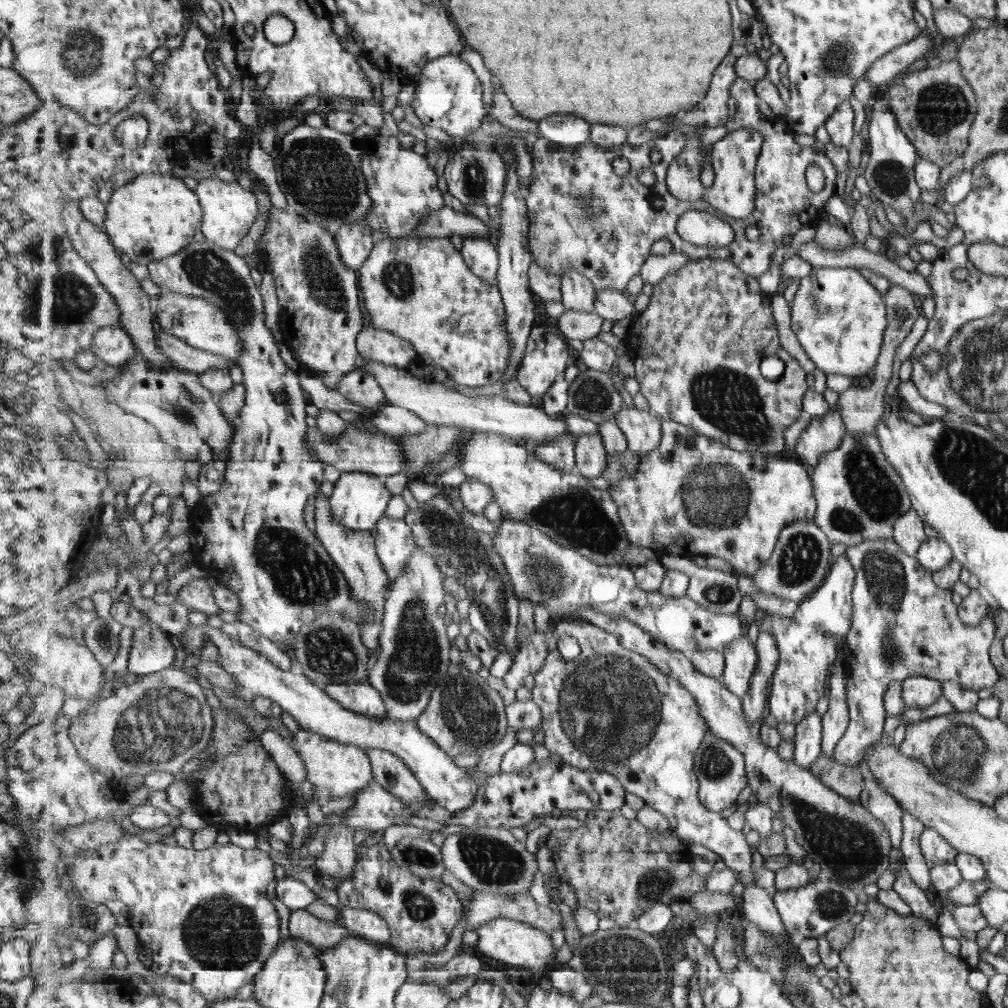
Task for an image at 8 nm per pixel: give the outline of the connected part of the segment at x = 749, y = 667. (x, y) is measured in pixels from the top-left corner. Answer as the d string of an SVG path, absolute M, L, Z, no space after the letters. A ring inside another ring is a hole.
M741 637L723 650L726 667L722 680L724 686L741 698L748 693L751 677L756 672L759 654L748 637Z

